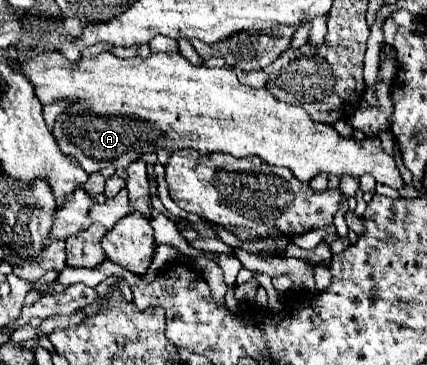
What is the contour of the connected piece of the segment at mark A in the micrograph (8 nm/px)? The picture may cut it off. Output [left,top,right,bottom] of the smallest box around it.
[22,53,404,189]

